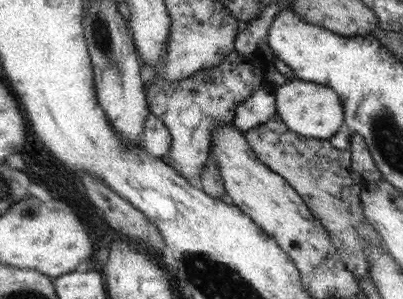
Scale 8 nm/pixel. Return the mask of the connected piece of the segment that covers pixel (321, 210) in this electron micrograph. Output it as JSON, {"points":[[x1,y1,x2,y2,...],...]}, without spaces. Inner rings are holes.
{"points":[[276,113,270,120,243,131,245,137,249,141,249,145,257,153,257,157,261,159,270,170,277,171,290,186,297,190,308,207,318,218,322,218,322,222,326,222,326,230,330,230,330,234,334,234,334,248,341,252,349,271,352,271,358,278,370,277,373,275,373,264,370,264,369,248,370,246,382,247,384,250,385,244,381,235,378,234,376,228,365,217,363,206,361,205,363,178,357,171,352,169,352,154,349,149,341,150,335,148,329,140,317,138,306,138,297,131,290,130,290,127,282,122,282,119]]}

